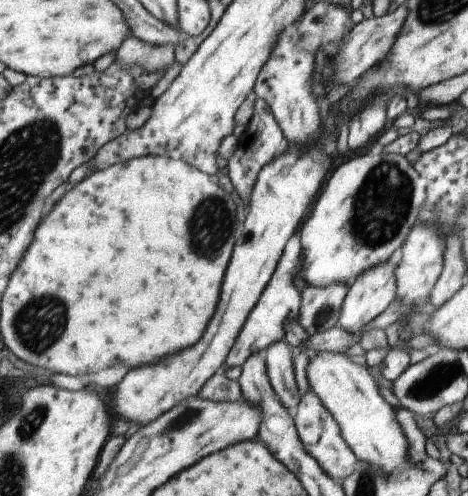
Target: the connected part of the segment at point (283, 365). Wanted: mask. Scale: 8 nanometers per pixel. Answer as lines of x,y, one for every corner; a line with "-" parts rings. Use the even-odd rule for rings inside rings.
287,340
274,343
265,352
268,376
274,392
283,407
295,415
299,397
293,368
294,355
295,351

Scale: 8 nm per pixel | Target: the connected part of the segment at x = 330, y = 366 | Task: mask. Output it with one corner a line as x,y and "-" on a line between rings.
319,351
309,356
306,378
309,388
339,424
344,441
357,461
373,464
385,475
396,475
404,467
409,460
405,438
398,428
391,406
381,397
369,369
361,360
353,364
348,355

